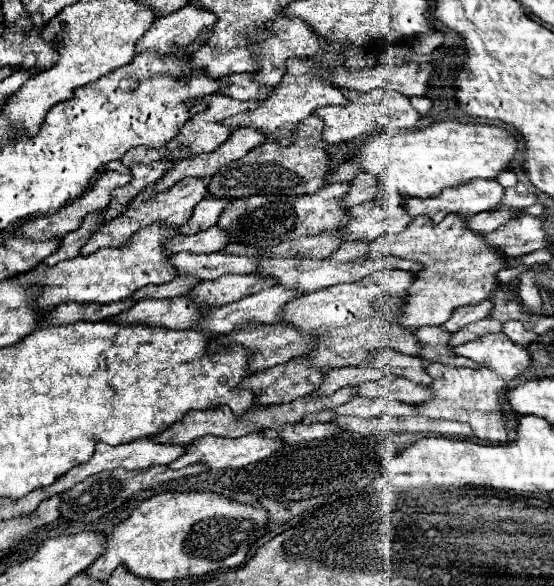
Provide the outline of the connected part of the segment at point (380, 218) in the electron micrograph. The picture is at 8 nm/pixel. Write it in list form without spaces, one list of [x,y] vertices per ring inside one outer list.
[[[399,196],[397,206],[387,206],[387,208],[383,208],[377,200],[369,200],[365,204],[353,206],[349,210],[353,220],[343,228],[343,236],[347,238],[347,232],[349,232],[349,240],[367,242],[387,232],[403,232],[413,218],[409,216],[401,200],[403,196]]]

